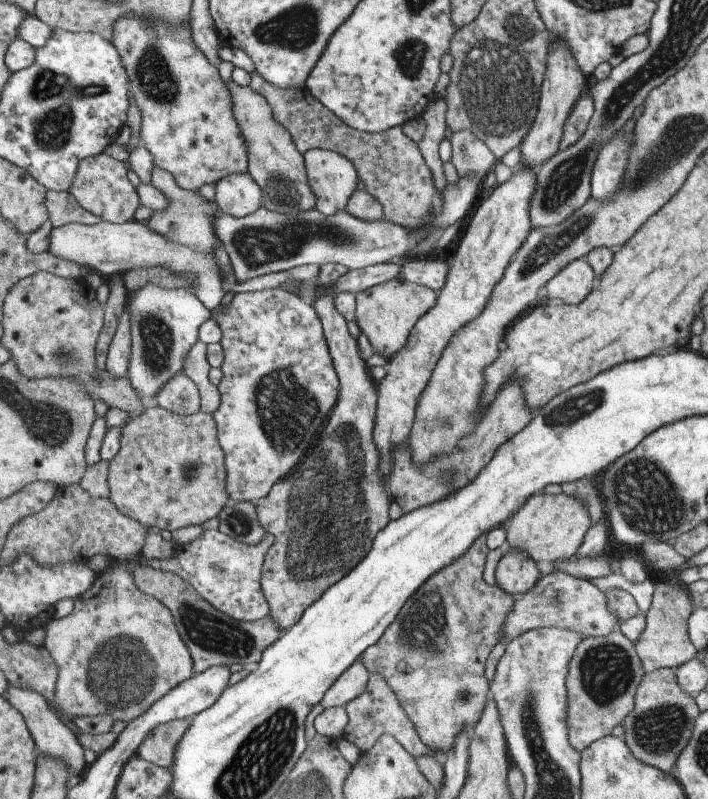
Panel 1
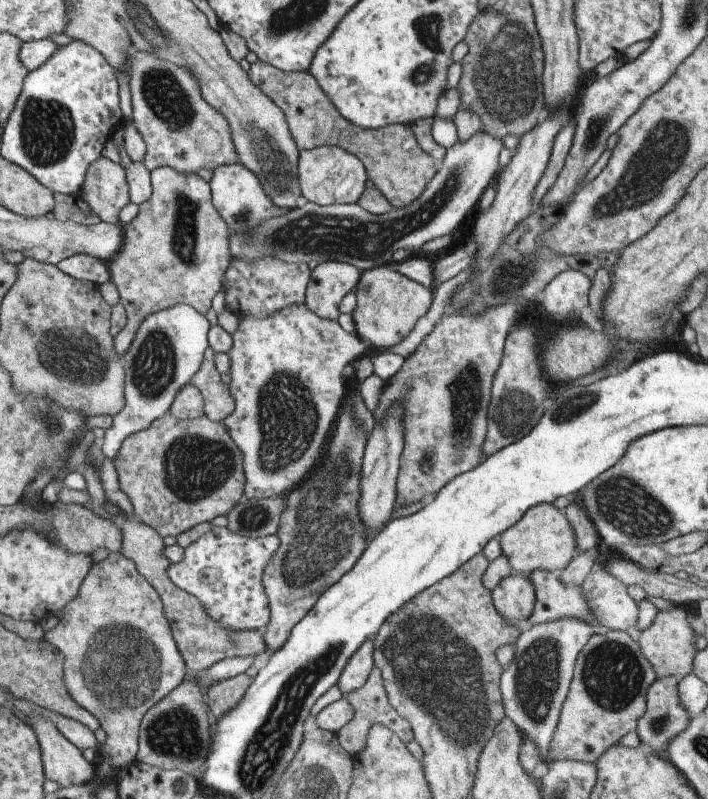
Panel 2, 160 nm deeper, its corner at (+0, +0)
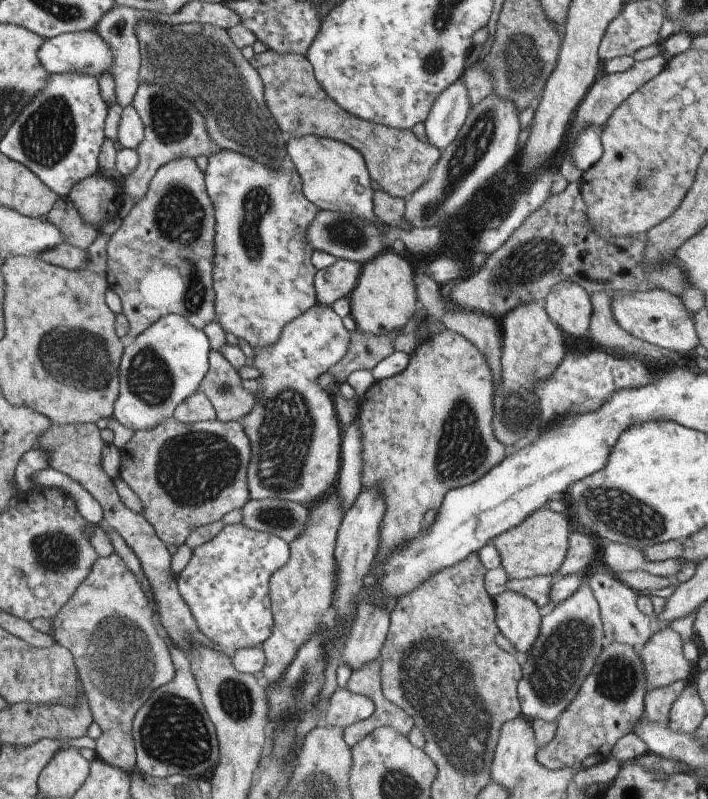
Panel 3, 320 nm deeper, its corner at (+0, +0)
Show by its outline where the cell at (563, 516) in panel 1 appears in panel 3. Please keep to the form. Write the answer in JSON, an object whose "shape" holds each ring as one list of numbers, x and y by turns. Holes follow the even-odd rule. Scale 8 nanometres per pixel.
{"shape":[[546,506,529,514,514,528,495,536,491,541,500,557,500,566,508,579,527,579,533,576,553,576,561,566,567,548,569,520,563,514,551,512]]}

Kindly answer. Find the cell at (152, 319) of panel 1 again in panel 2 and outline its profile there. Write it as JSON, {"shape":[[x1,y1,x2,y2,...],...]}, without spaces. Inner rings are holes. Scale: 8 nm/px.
{"shape":[[182,304,155,311,142,320,129,348,121,354,124,405,112,416,112,425,98,441,105,457,115,457,127,435,143,431,168,412,179,389,189,384,190,378,199,370,208,347,208,329,205,316]]}

